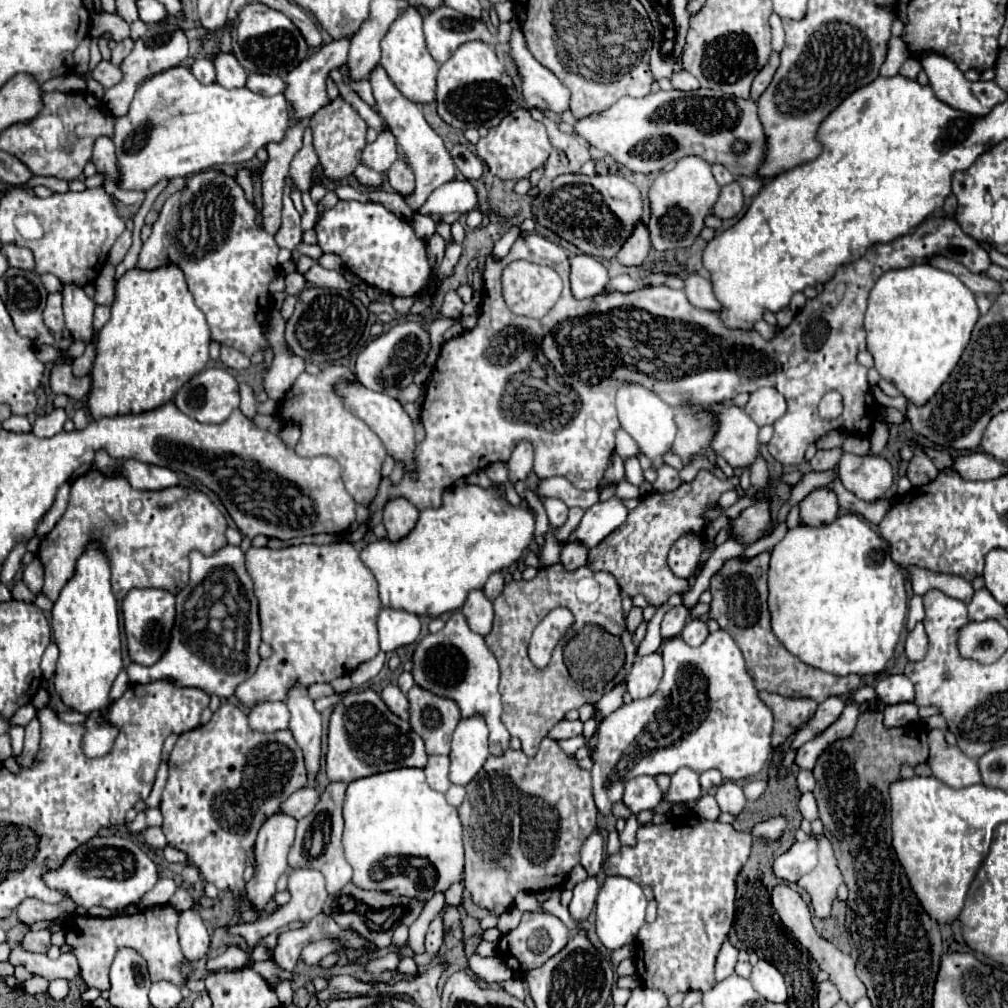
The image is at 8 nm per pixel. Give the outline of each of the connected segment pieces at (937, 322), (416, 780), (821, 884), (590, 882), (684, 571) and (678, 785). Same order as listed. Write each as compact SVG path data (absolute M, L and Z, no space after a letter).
M927 263L887 271L877 279L869 295L865 311L867 351L873 355L875 369L883 379L897 385L897 389L915 405L923 405L935 395L935 391L945 383L953 367L959 363L977 319L979 309L975 303L975 295L955 275L935 269Z
M401 767L385 771L381 775L355 779L347 785L343 817L345 859L353 867L353 883L357 887L405 897L419 897L427 901L435 891L447 891L451 883L463 879L463 841L457 809L445 801L443 793L433 791L427 785L423 769Z
M819 837L819 863L817 867L803 875L799 881L799 887L803 887L809 897L815 911L815 917L829 917L831 905L837 895L837 887L843 883L841 873L837 869L831 843L825 837Z
M587 877L585 881L577 883L577 887L573 889L573 899L569 903L569 911L575 921L583 921L589 917L597 893L599 893L599 883L595 877Z
M689 531L689 533L681 535L681 539L677 539L677 543L673 543L667 563L677 577L687 579L699 563L701 551L703 551L701 535L697 535L695 531Z
M681 767L673 777L671 777L671 787L667 793L671 803L691 803L701 797L701 783L699 775L689 769Z

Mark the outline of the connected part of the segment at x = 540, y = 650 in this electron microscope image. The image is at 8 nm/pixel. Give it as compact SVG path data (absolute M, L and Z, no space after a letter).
M559 607L553 609L533 631L533 637L529 641L529 659L537 667L545 667L551 659L551 651L555 643L561 639L561 635L569 629L573 619L569 617L569 611Z

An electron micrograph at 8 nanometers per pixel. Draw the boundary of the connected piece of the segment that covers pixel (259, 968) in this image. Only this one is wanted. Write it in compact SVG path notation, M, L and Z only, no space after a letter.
M259 961L259 963L255 963L253 969L255 969L271 987L273 987L273 983L277 983L277 979L289 979L289 981L293 981L293 973L277 967L277 963L273 963L273 961Z

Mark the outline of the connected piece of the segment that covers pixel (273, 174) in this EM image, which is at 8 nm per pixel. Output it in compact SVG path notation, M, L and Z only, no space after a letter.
M293 119L293 125L285 139L281 143L269 143L269 159L263 169L263 227L267 233L275 235L281 227L281 197L283 197L283 185L285 177L289 175L289 165L295 153L301 149L301 137L303 137L303 121Z

